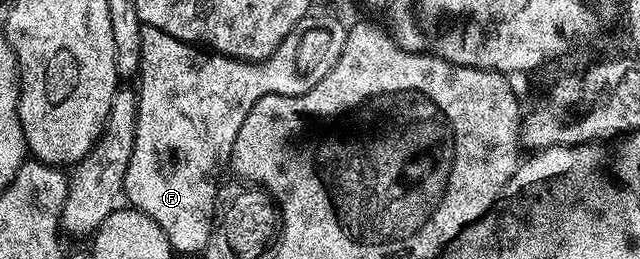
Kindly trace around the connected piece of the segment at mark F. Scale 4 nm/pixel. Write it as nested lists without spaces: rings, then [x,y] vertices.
[[[303,17],[301,21],[297,23],[294,27],[294,31],[290,31],[290,35],[286,35],[286,39],[282,39],[281,45],[273,51],[271,56],[267,58],[267,60],[261,63],[247,63],[247,62],[238,62],[233,57],[223,57],[220,53],[214,53],[211,51],[205,51],[203,48],[189,45],[187,41],[179,41],[178,39],[174,39],[170,35],[166,35],[166,31],[158,31],[158,27],[150,27],[149,25],[142,25],[142,59],[140,60],[140,71],[138,74],[138,82],[140,81],[140,85],[138,84],[138,119],[136,120],[136,134],[134,135],[134,151],[130,155],[130,167],[126,167],[126,179],[124,180],[124,192],[123,196],[126,198],[128,197],[127,204],[131,206],[131,208],[137,209],[138,211],[142,211],[146,215],[150,215],[150,219],[154,219],[154,223],[158,223],[158,227],[162,227],[162,231],[166,231],[166,235],[169,239],[177,239],[176,237],[180,237],[184,233],[184,229],[208,229],[211,230],[213,228],[212,225],[212,216],[216,213],[216,176],[220,173],[220,168],[227,166],[229,164],[230,158],[232,156],[232,148],[234,147],[234,139],[238,139],[238,130],[242,127],[242,123],[246,120],[246,115],[250,115],[250,107],[254,107],[254,103],[258,103],[258,99],[262,99],[267,95],[267,93],[275,93],[277,92],[278,85],[276,82],[279,81],[282,71],[284,69],[287,70],[288,61],[287,58],[285,59],[281,56],[285,53],[285,51],[296,41],[301,41],[305,36],[310,32],[314,31],[317,27],[314,18],[310,17]]]

